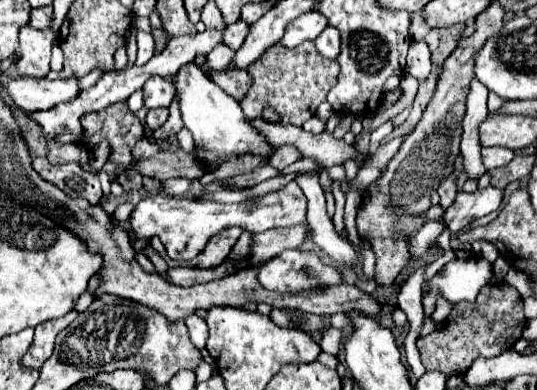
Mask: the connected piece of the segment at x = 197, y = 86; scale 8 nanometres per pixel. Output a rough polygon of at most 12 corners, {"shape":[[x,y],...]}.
{"shape":[[195,63],[175,77],[185,127],[209,169],[269,159],[265,139]]}

